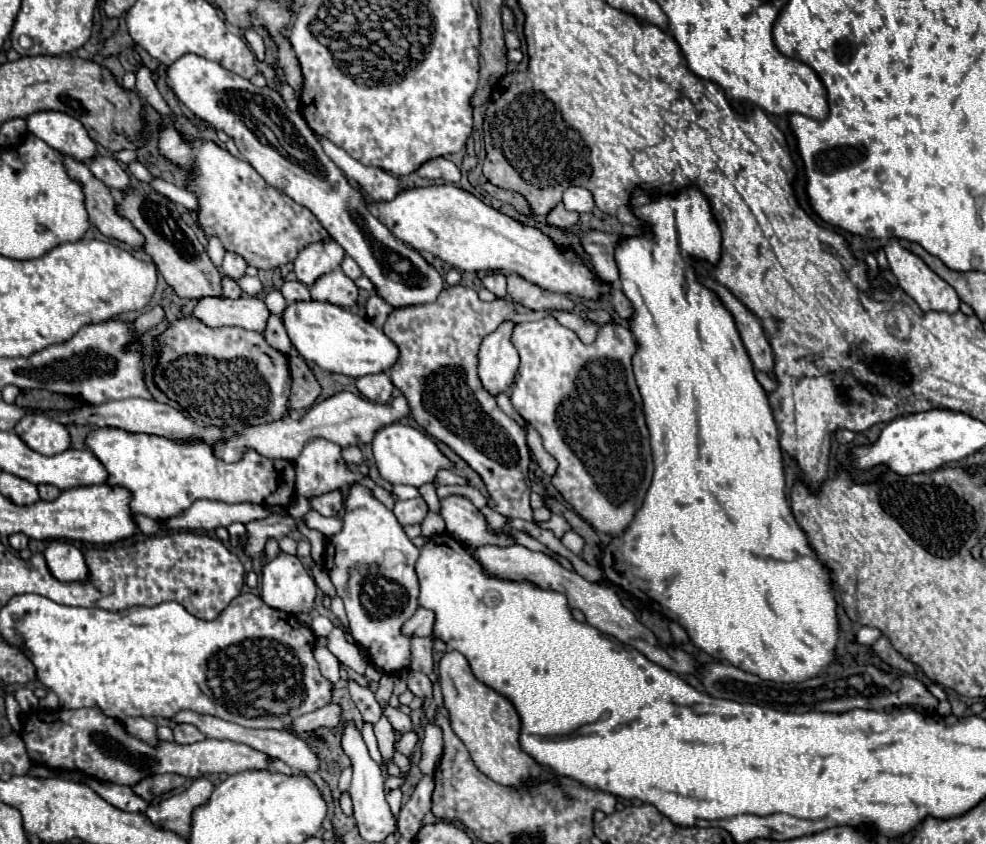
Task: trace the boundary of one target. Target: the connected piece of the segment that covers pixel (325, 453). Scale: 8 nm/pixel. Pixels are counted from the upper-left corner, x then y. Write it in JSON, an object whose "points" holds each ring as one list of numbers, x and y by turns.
{"points":[[313,439,307,443,293,467,297,475,295,493,303,497,323,495,355,481,355,475,345,467,341,447,327,439]]}

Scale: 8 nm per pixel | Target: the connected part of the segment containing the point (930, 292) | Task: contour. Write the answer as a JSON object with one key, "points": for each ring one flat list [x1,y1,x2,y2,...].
{"points":[[891,237,889,243,885,243,885,255,889,261,889,269,893,271,893,275,899,281,899,287,923,309,923,311,947,311,947,313,955,313,959,311,959,297,955,293,955,289,943,281,939,275,935,275,925,263,923,259,919,259,917,255,913,255,911,251,907,251,897,237]]}

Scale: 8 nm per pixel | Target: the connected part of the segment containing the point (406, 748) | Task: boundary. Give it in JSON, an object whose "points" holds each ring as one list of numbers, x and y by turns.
{"points":[[409,731,409,733,401,735,401,739,399,739,399,741,395,741,395,751,403,753,403,755,409,755,409,753,413,751,415,743,417,743,417,735,415,735,413,731]]}

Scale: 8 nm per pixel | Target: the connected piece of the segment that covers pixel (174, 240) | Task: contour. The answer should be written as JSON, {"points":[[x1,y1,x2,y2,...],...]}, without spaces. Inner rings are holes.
{"points":[[127,191,123,195,123,203,117,205,117,211,127,217,143,235,145,235,145,251,153,257,163,279,175,289,179,297,199,301,203,297,221,297,221,273,211,263,205,245,197,239,193,229,181,219,181,213,173,201,159,193,137,195,135,191]]}

